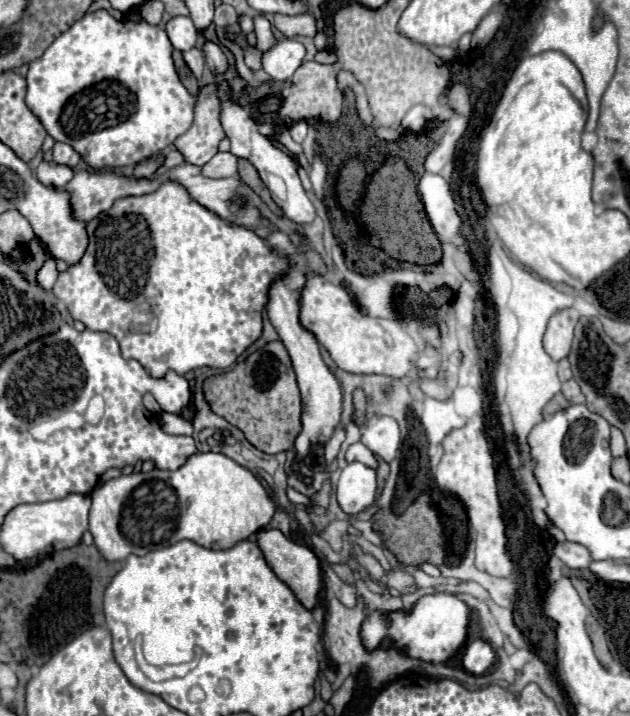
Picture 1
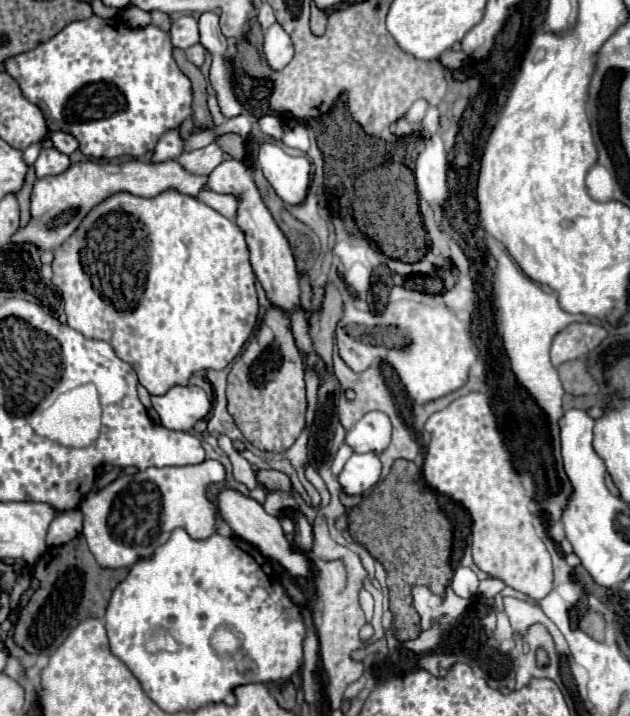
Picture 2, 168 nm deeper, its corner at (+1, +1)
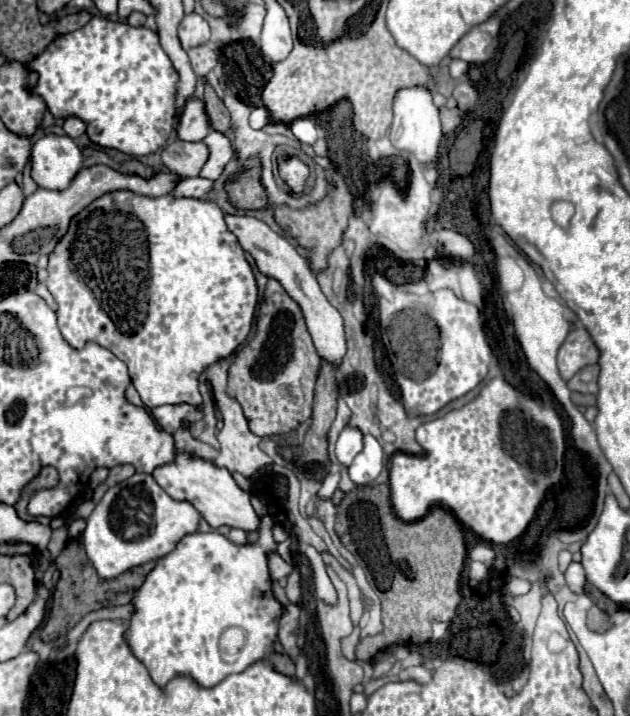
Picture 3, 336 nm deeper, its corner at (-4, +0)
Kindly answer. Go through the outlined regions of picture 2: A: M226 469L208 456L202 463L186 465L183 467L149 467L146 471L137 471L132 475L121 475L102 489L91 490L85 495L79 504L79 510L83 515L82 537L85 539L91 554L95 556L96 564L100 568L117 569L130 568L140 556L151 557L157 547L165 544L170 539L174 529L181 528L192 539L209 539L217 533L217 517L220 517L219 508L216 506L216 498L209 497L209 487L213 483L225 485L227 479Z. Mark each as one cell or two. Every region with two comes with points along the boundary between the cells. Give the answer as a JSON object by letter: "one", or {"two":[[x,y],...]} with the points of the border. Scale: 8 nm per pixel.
{"A":"one"}

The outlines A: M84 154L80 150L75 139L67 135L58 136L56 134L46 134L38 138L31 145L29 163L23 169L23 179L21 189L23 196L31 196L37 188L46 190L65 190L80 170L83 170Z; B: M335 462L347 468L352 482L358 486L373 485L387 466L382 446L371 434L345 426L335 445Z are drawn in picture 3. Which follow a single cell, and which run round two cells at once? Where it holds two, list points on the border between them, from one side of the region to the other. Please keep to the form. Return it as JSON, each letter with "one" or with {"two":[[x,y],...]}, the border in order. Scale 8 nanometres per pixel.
{"A":{"two":[[30,162],[29,173],[39,186]]},"B":{"two":[[363,435],[361,449],[348,467]]}}

